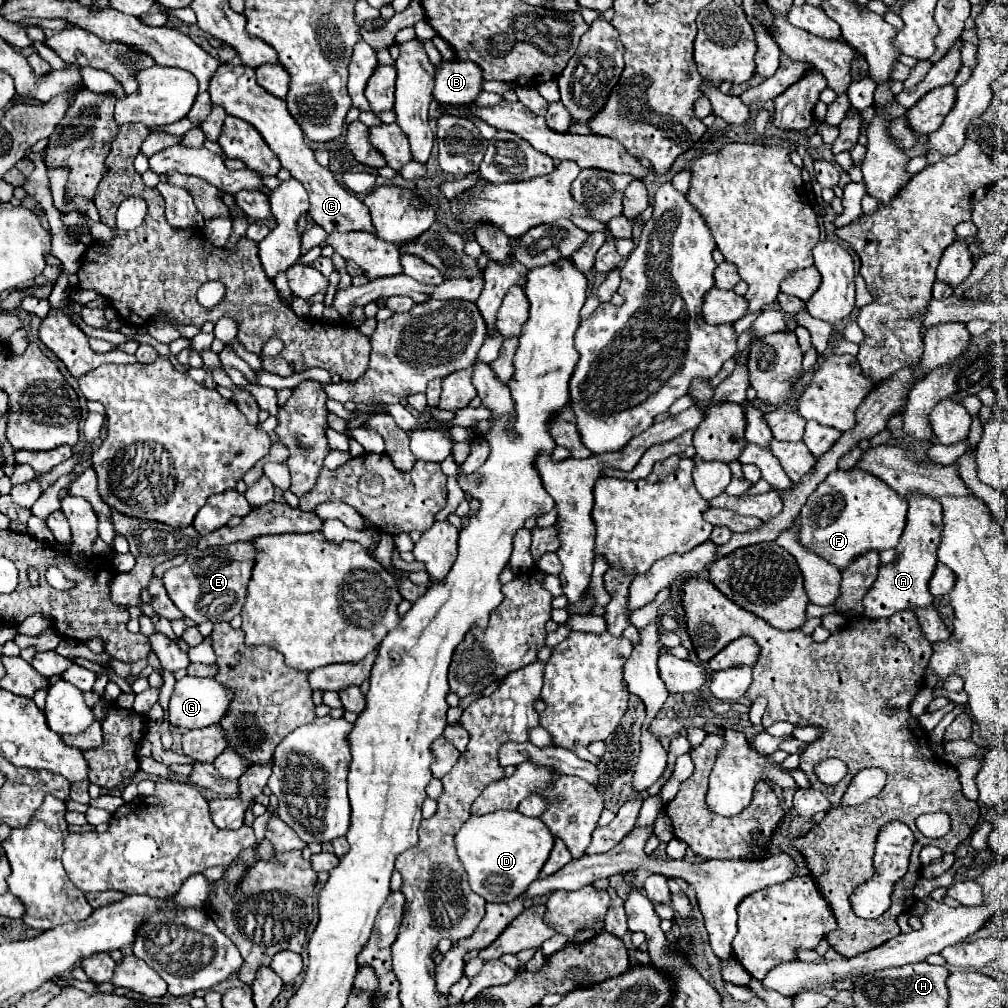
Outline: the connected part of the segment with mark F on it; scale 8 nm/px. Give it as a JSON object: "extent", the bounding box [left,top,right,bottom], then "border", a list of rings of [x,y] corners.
{"extent":[795,468,907,570],"border":[[[855,468],[853,472],[835,470],[819,484],[819,488],[807,498],[795,532],[797,542],[833,564],[837,570],[845,570],[855,558],[867,552],[883,552],[897,548],[905,528],[907,502],[887,484],[881,484],[869,472]]]}

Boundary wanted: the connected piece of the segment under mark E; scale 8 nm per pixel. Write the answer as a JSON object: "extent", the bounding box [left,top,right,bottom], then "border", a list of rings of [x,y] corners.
{"extent":[165,542,253,624],"border":[[[237,542],[227,544],[225,548],[217,548],[217,558],[213,556],[213,550],[191,554],[185,564],[165,572],[165,590],[173,604],[195,624],[229,622],[241,612],[245,604],[245,586],[249,584],[249,576],[253,572],[253,556],[253,542]]]}

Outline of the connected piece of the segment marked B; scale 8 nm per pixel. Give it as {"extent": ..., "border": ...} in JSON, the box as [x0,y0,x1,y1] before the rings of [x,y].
{"extent":[433,62,481,104],"border":[[[441,62],[435,68],[433,98],[439,104],[469,104],[481,92],[481,68],[469,62]]]}

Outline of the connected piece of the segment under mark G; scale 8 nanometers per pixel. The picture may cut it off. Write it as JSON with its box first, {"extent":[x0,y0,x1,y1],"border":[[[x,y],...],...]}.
{"extent":[169,676,233,728],"border":[[[185,676],[175,682],[175,690],[169,702],[169,722],[177,728],[207,728],[219,724],[229,714],[229,704],[233,700],[233,688],[217,682],[215,678],[193,678]]]}

